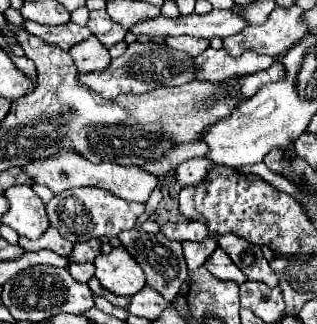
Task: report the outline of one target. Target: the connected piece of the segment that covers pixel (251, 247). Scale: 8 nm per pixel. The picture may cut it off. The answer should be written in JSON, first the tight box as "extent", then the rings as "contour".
{"extent":[217,234,277,288],"contour":[[[223,234],[217,238],[219,246],[231,256],[231,260],[241,268],[247,280],[265,282],[269,288],[277,286],[277,274],[271,270],[269,262],[265,260],[261,246],[247,242],[235,234]]]}

